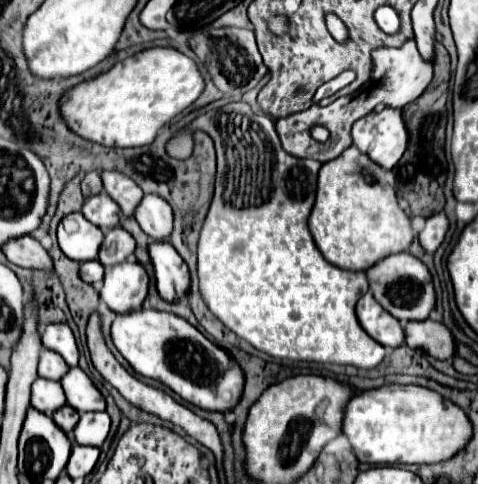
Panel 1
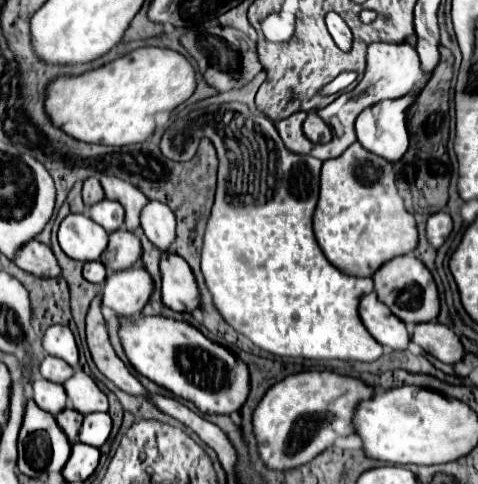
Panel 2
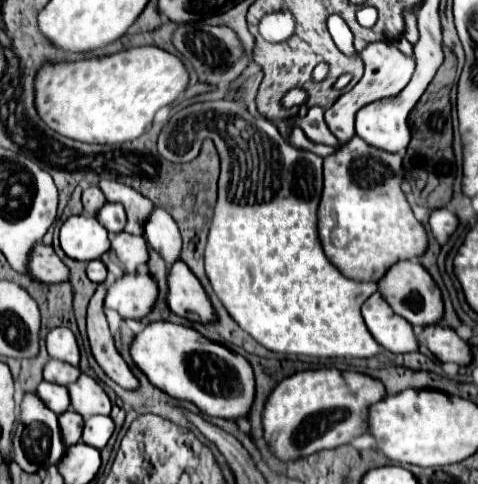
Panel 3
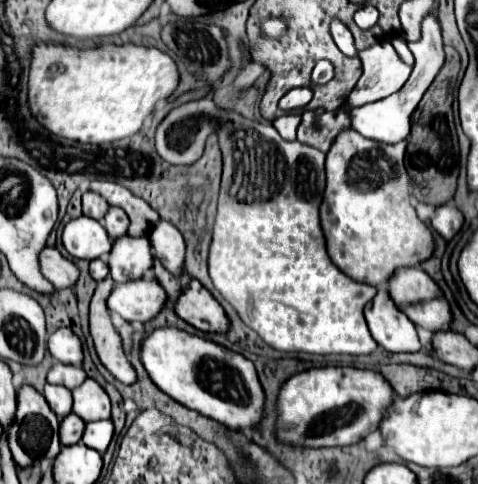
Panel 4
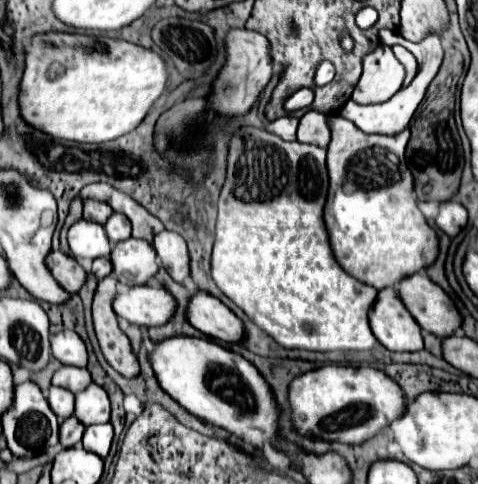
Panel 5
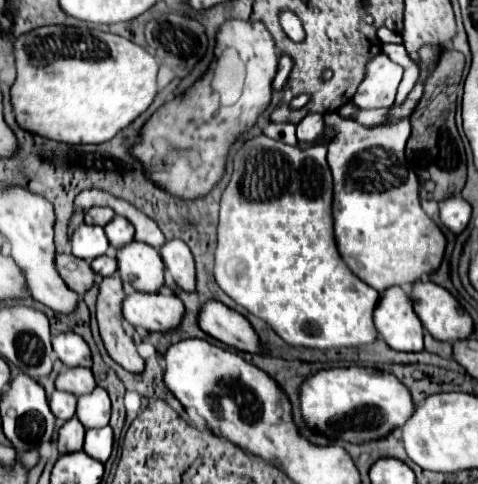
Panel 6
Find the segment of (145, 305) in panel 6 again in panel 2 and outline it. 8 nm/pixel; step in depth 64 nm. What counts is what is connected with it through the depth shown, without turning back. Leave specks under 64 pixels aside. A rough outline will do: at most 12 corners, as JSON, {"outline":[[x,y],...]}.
{"outline":[[142,266],[110,272],[104,304],[138,316],[152,294]]}

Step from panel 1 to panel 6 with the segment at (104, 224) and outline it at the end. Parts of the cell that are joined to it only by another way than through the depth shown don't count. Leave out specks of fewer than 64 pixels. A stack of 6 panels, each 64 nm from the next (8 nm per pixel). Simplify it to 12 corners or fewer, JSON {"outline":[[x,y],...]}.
{"outline":[[114,216],[104,226],[110,246],[134,238],[134,228],[124,216]]}

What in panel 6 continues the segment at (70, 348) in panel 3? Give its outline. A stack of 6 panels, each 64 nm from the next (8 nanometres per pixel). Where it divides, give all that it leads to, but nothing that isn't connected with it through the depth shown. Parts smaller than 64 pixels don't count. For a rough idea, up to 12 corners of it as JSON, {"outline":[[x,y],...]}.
{"outline":[[74,332],[54,336],[66,366],[92,366],[88,344]]}

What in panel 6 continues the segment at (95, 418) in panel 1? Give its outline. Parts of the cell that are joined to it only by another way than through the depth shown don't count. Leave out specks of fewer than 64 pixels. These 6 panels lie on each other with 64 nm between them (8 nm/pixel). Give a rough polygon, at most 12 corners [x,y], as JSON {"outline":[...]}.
{"outline":[[112,428],[86,430],[84,452],[106,462],[112,452]]}

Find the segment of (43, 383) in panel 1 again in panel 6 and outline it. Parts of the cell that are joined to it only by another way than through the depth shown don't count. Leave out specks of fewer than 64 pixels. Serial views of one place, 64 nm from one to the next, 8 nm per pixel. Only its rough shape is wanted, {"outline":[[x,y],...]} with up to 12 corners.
{"outline":[[54,390],[50,410],[58,420],[70,420],[76,412],[76,396]]}

